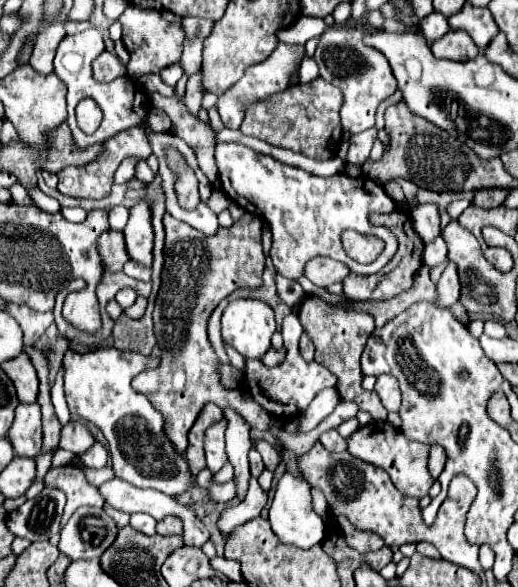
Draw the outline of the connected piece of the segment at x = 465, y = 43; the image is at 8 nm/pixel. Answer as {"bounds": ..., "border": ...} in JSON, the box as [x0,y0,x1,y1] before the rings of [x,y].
{"bounds":[431,29,479,61],"border":[[[453,29],[447,31],[435,43],[431,43],[431,51],[437,59],[451,59],[451,61],[469,61],[479,53],[477,45],[471,41],[471,37],[467,37],[467,33]]]}

